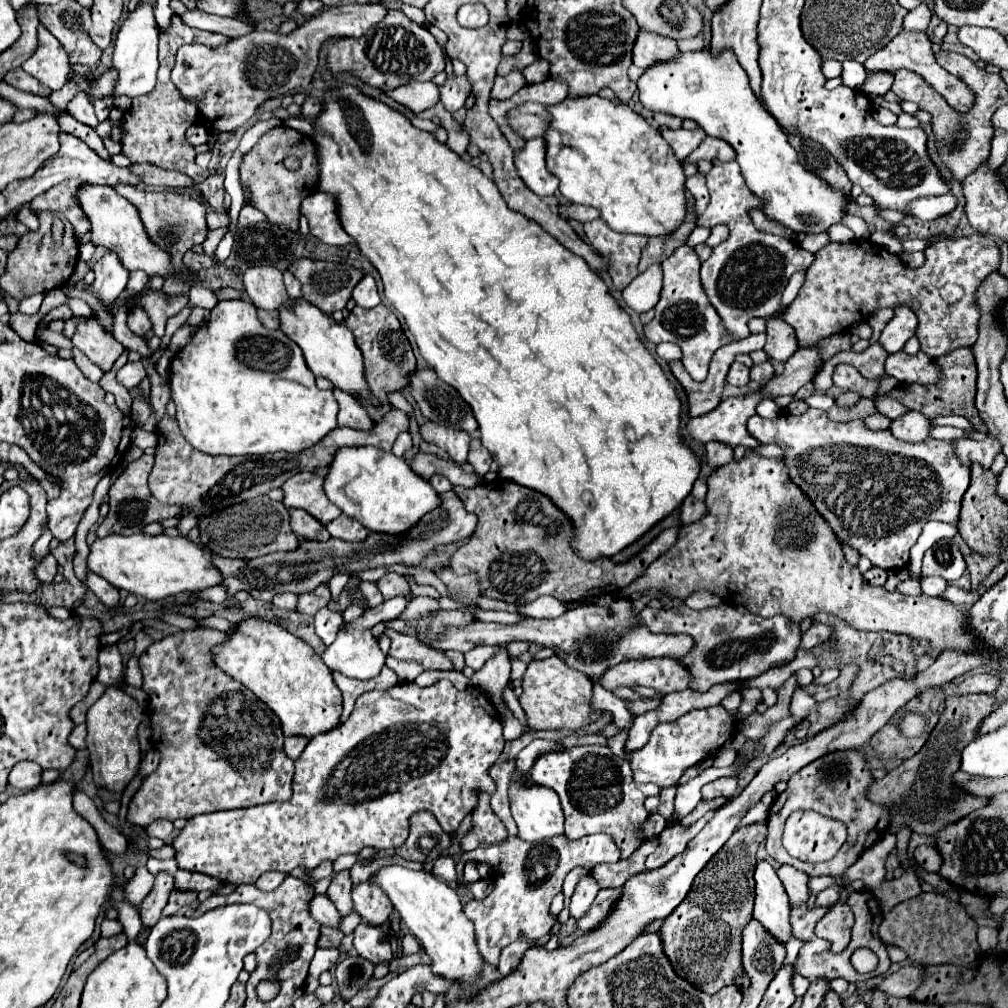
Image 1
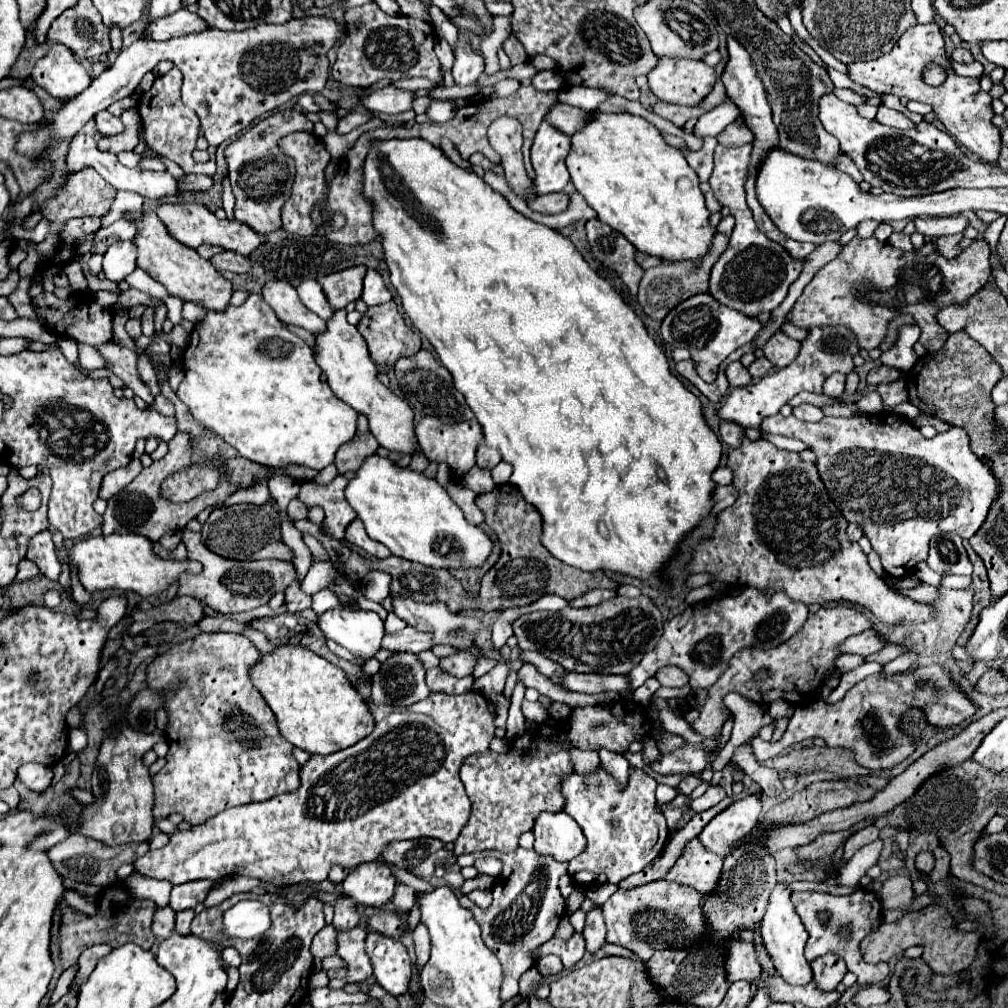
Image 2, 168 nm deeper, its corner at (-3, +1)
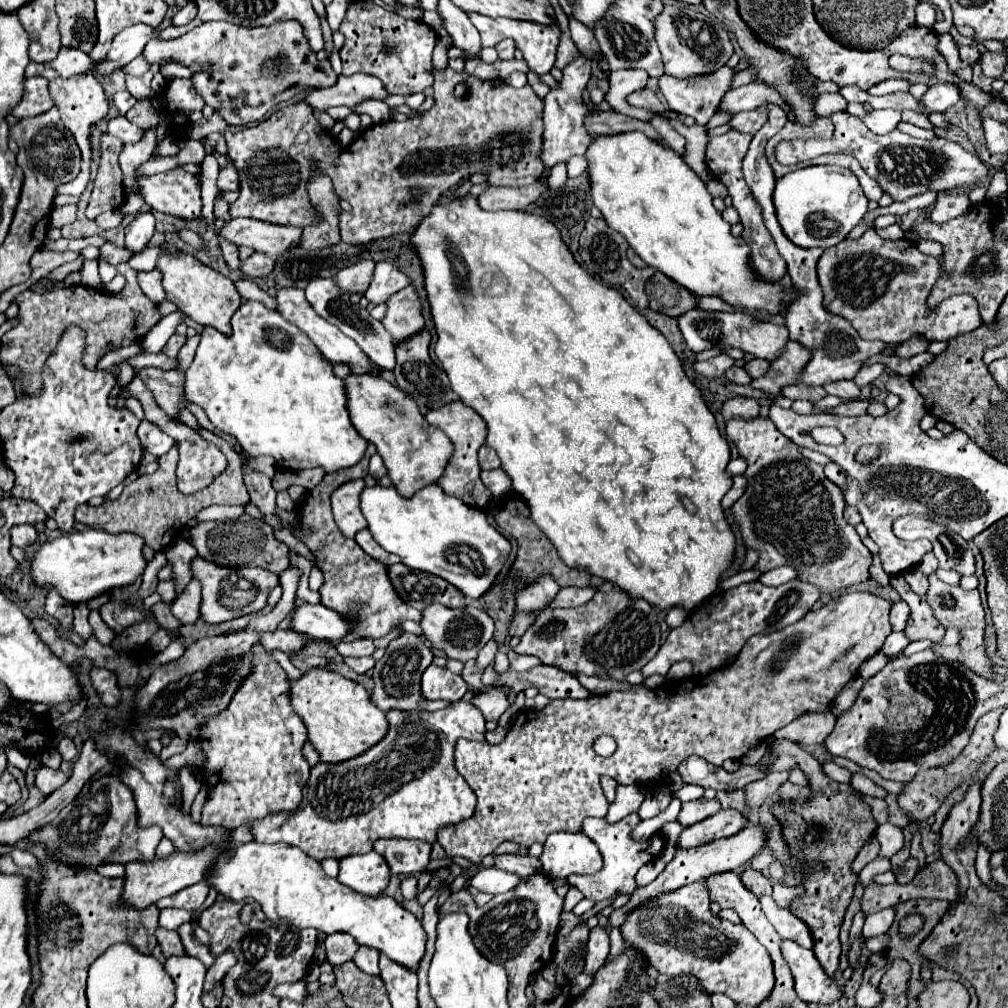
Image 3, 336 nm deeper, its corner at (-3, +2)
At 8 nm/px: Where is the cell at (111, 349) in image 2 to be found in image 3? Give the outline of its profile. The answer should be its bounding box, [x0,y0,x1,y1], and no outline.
[137,368,185,418]

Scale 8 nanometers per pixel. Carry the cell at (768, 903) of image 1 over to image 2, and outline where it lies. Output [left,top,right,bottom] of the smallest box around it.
[761,885,813,985]

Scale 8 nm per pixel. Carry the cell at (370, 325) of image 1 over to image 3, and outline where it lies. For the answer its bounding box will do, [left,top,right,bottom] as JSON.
[381,286,425,346]

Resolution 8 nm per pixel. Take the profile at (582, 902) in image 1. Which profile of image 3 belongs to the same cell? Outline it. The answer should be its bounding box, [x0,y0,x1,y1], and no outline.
[585,926,609,974]

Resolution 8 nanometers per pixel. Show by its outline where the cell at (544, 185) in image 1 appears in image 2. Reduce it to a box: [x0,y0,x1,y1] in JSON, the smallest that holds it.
[531,121,571,194]

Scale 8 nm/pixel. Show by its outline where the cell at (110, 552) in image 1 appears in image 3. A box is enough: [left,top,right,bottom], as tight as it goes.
[31,528,147,602]

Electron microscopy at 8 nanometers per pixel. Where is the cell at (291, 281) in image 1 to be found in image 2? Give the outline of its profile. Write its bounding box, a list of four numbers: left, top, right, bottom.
[297,279,335,321]

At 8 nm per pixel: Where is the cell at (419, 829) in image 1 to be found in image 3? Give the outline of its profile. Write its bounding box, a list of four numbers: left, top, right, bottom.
[373,840,431,876]

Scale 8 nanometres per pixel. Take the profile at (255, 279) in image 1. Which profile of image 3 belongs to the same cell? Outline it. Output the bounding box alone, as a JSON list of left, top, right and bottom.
[277,288,377,374]

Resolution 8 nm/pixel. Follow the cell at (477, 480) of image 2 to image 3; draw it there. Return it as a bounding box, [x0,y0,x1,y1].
[481,468,511,498]

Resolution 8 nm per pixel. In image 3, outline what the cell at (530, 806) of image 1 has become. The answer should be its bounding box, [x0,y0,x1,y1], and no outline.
[539,832,601,880]

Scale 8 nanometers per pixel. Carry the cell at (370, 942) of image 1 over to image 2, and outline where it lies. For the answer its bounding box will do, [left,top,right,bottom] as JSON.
[367,933,413,997]

